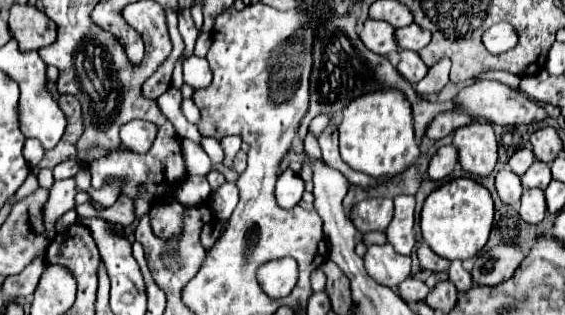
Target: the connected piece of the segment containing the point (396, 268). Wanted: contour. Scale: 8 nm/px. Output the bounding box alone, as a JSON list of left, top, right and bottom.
[364,242,410,286]

